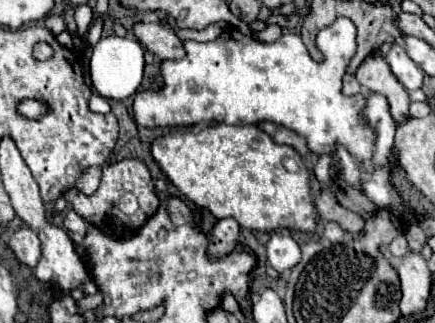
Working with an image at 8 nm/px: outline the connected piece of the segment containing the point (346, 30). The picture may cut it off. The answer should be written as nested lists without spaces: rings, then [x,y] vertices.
[[[347,17],[335,19],[333,25],[317,33],[317,47],[325,55],[321,63],[313,61],[301,37],[291,33],[275,43],[261,43],[229,27],[209,43],[185,41],[187,55],[183,59],[161,63],[163,89],[159,93],[137,93],[135,121],[143,127],[205,127],[211,121],[257,125],[271,121],[305,135],[309,151],[317,155],[333,153],[335,145],[341,143],[365,171],[371,171],[375,133],[359,117],[365,93],[353,97],[341,93],[345,67],[357,49],[355,39],[357,27]]]

